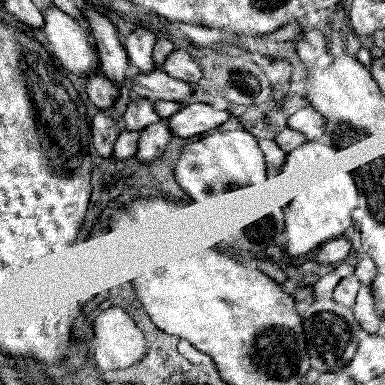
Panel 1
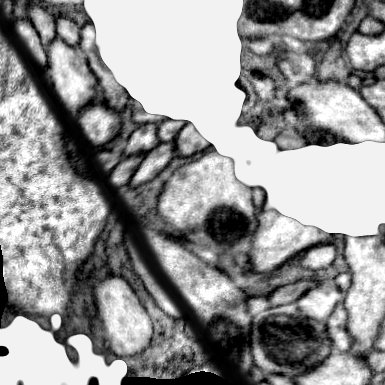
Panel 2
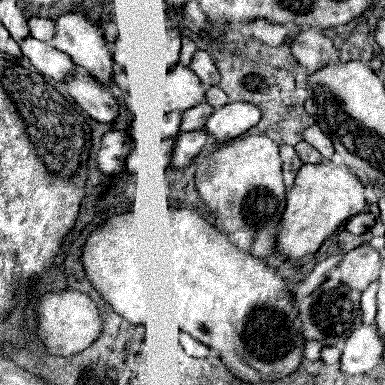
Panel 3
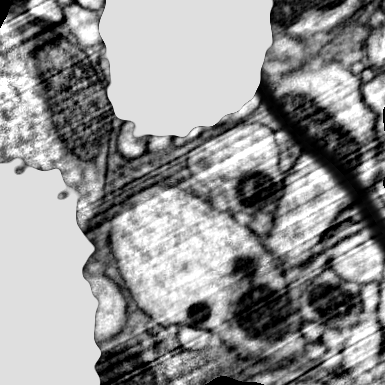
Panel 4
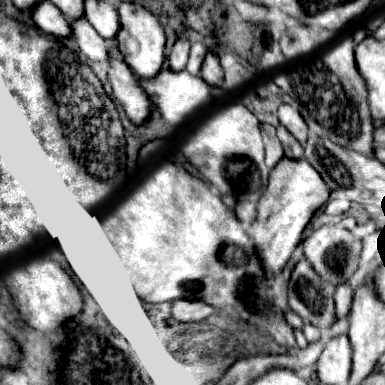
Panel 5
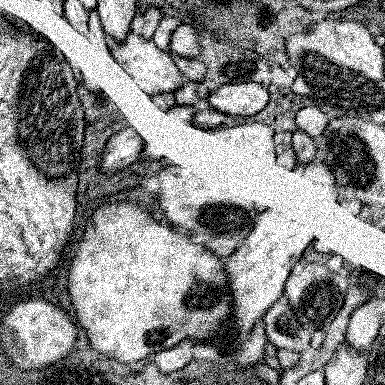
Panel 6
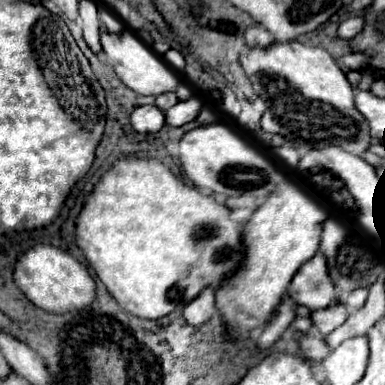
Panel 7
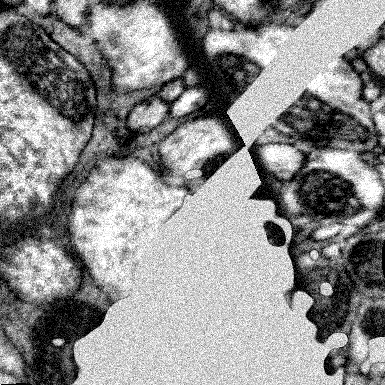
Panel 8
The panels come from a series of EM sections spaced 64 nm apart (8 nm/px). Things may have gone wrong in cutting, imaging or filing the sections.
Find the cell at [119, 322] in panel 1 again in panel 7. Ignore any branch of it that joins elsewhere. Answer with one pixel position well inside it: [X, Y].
[51, 279]

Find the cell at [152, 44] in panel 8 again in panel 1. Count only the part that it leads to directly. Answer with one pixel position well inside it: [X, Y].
[159, 86]

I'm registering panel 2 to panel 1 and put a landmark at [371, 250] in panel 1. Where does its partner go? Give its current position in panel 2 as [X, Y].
[353, 260]

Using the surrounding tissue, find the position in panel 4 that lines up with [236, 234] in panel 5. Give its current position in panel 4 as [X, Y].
[245, 243]

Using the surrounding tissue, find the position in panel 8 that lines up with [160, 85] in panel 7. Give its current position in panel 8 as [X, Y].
[169, 73]

